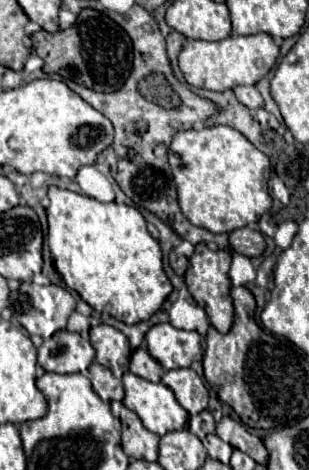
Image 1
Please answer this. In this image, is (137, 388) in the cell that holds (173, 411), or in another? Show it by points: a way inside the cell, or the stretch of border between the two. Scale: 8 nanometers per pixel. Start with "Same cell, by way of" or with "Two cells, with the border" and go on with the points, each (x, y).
Same cell, by way of (160, 390)

